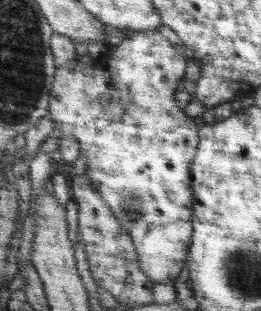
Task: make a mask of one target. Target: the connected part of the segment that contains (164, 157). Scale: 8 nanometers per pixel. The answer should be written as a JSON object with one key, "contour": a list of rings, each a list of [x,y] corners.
{"contour":[[[158,30],[135,31],[133,35],[125,36],[118,43],[116,49],[112,51],[110,60],[110,69],[104,67],[96,67],[95,63],[91,63],[82,59],[78,54],[74,59],[70,59],[64,65],[58,65],[57,77],[53,85],[53,99],[50,100],[50,119],[54,122],[54,131],[61,130],[63,135],[72,135],[79,142],[80,156],[86,158],[86,170],[92,178],[93,185],[96,186],[98,193],[102,194],[105,201],[109,203],[110,210],[117,217],[117,221],[123,225],[123,229],[127,235],[131,236],[140,270],[146,273],[150,280],[156,284],[166,282],[175,282],[178,277],[182,276],[181,271],[186,265],[187,255],[191,245],[191,236],[193,228],[191,224],[191,216],[193,211],[193,193],[190,189],[190,162],[198,149],[198,128],[194,118],[186,117],[184,109],[177,106],[174,93],[177,90],[178,81],[184,79],[186,72],[186,56],[181,55],[178,47],[173,45]]]}

